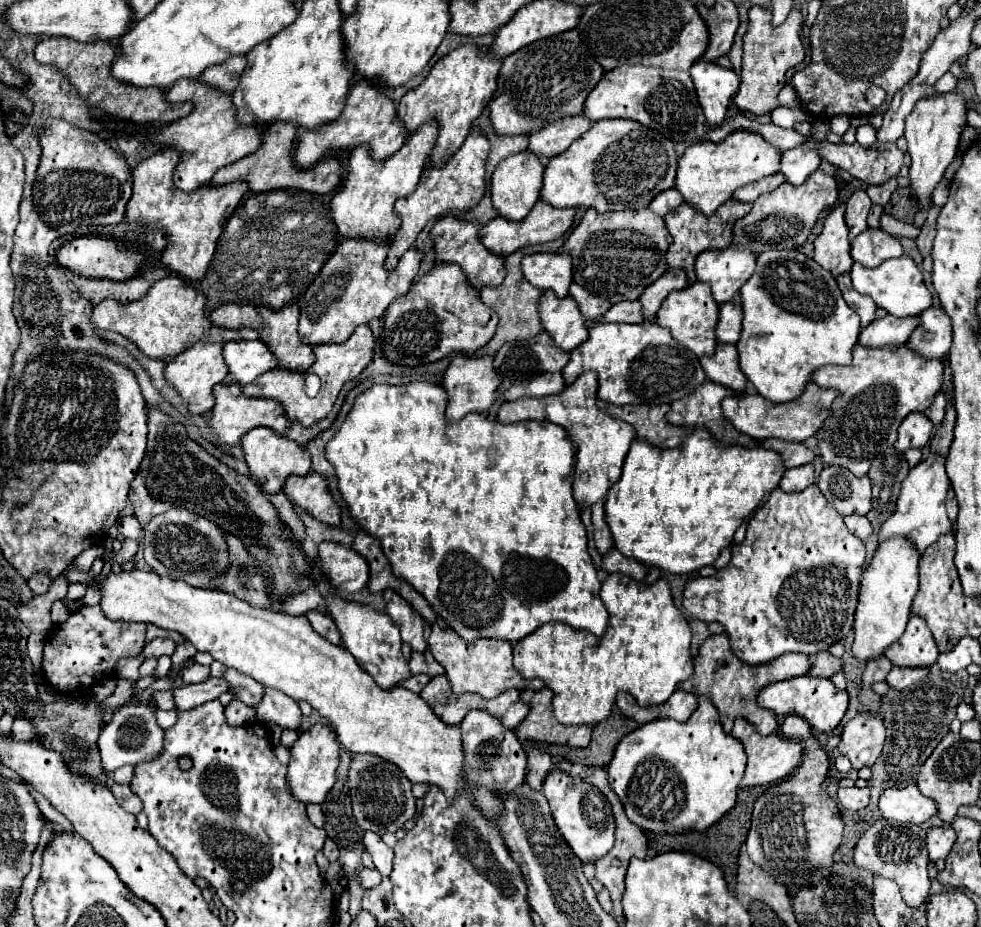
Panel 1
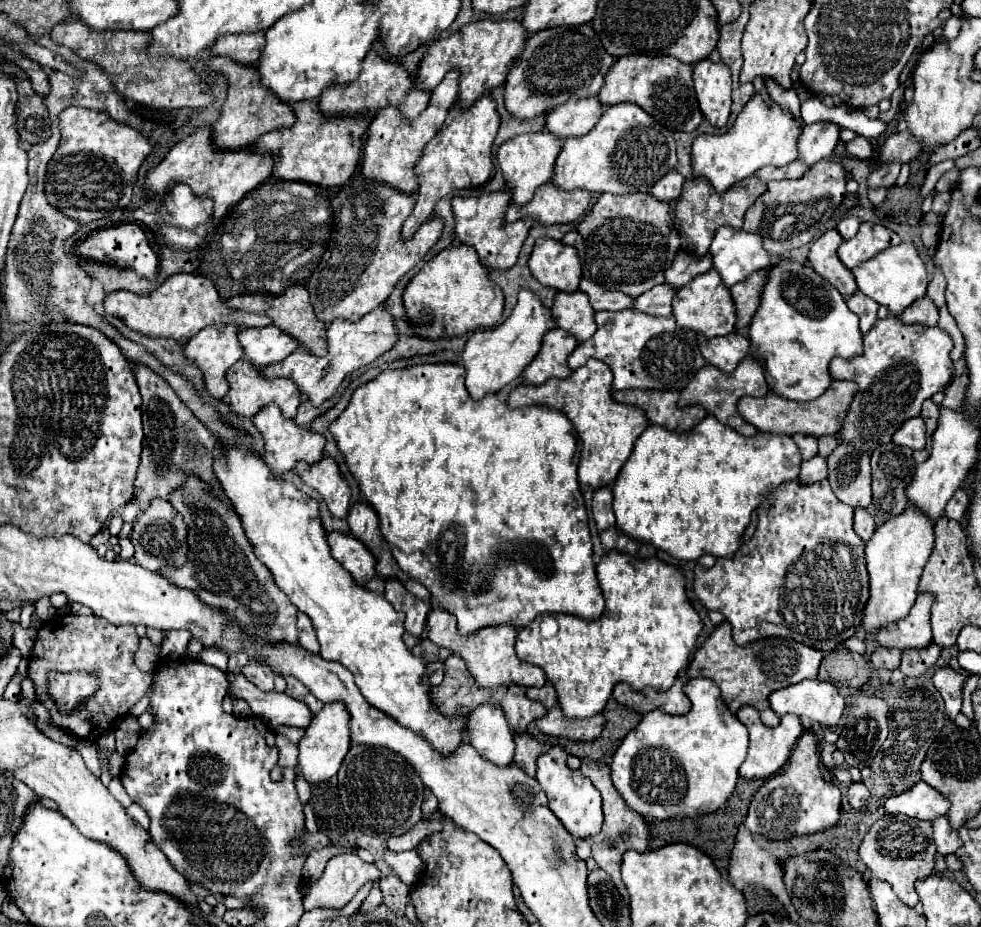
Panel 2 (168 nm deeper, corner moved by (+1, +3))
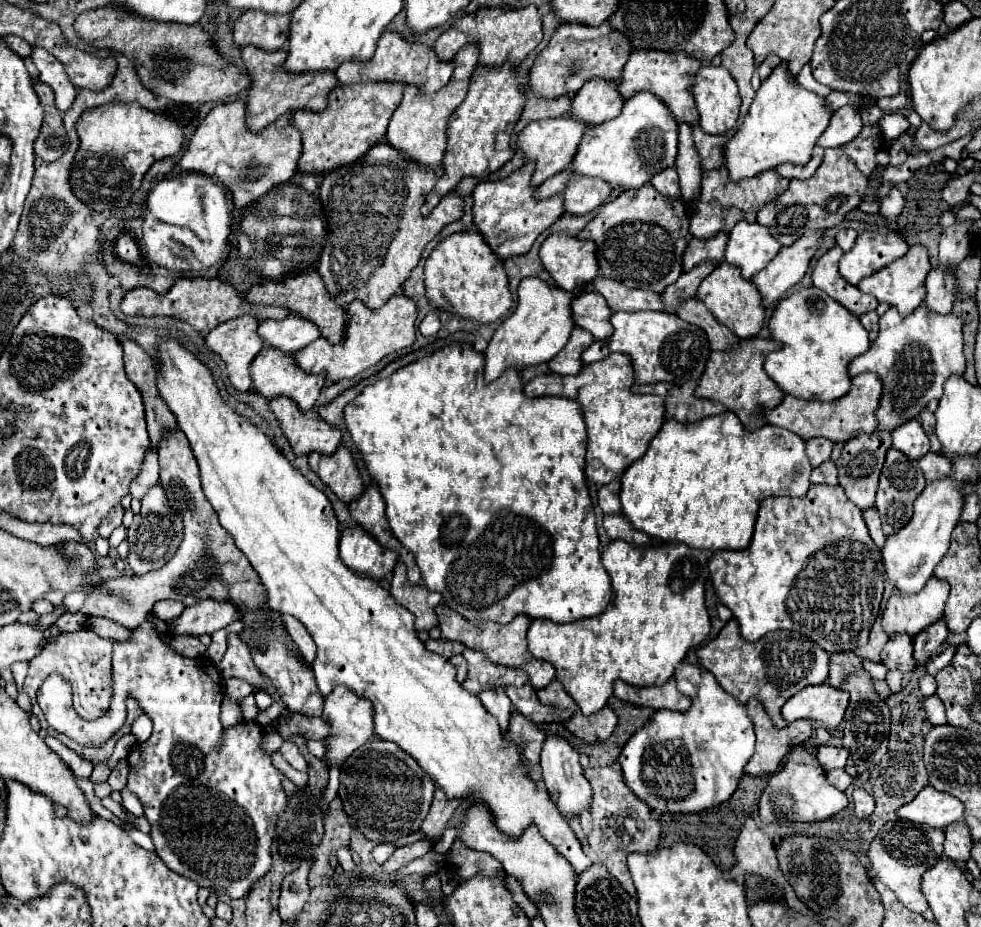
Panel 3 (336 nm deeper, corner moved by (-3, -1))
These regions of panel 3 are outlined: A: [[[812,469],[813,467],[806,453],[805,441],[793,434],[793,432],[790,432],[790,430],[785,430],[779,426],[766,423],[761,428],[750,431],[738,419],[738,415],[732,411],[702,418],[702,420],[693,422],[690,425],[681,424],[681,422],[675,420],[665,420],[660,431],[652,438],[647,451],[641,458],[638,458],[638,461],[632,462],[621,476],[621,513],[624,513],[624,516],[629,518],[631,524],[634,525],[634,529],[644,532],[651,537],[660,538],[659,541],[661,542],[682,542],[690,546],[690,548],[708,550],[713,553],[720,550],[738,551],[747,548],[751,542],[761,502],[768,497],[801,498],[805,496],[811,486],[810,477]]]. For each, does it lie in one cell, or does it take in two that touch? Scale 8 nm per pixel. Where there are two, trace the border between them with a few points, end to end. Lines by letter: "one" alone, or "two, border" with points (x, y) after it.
A: one

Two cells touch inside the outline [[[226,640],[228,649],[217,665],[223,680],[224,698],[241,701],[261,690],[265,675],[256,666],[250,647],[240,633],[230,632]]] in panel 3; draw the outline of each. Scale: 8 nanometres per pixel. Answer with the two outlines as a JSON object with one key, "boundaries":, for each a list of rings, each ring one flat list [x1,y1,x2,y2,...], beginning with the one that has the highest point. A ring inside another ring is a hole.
{"boundaries":[[[230,632,226,636,228,649,224,658,217,665,222,680,238,678,253,684,255,691,261,690,265,675,256,666,251,656,251,650,240,633]],[[238,678,223,680,224,698,232,698,237,701,243,700,249,694,255,694,253,684]]]}

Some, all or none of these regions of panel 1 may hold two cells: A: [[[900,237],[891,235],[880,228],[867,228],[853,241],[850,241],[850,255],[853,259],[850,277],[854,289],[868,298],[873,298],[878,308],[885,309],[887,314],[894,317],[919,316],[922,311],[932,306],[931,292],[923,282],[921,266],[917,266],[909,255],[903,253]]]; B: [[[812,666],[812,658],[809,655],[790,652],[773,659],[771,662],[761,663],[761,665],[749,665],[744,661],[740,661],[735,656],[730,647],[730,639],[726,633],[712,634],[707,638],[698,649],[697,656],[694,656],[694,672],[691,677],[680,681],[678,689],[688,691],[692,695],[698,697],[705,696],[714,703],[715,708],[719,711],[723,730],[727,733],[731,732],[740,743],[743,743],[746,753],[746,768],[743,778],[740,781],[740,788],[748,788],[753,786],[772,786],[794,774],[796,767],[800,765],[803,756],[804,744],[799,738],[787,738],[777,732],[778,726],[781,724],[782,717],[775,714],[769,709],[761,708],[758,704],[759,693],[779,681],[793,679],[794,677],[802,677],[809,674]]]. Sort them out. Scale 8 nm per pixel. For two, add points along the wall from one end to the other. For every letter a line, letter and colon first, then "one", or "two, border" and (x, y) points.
A: two, border (904, 254), (883, 260), (871, 267), (859, 262), (853, 262)
B: two, border (730, 731), (733, 721), (738, 716), (745, 718), (760, 734), (765, 735), (776, 731)

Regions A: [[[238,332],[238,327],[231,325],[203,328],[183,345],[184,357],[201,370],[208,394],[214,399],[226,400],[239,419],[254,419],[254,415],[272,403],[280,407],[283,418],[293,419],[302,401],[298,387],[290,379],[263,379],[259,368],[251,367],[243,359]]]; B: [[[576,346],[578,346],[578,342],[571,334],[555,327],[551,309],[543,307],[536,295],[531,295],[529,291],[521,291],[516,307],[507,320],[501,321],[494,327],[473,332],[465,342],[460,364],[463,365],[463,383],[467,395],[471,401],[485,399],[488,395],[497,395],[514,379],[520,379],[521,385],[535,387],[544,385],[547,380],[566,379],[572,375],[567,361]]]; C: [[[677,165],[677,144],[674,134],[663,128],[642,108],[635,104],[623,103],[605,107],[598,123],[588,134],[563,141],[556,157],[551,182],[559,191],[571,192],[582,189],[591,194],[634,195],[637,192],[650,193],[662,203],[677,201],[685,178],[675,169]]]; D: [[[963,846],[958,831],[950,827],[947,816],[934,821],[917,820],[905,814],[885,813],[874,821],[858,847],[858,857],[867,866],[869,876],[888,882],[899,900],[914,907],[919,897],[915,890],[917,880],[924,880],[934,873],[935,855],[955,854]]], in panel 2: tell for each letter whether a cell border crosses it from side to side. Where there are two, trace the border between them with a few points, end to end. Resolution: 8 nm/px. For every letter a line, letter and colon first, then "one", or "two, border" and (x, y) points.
A: two, border (242, 359), (238, 359), (224, 373), (228, 385), (226, 399)
B: two, border (555, 327), (552, 327), (542, 337), (538, 351), (522, 369), (520, 378)
C: two, border (675, 169), (664, 175), (649, 192)
D: two, border (931, 821), (932, 838), (937, 852)

